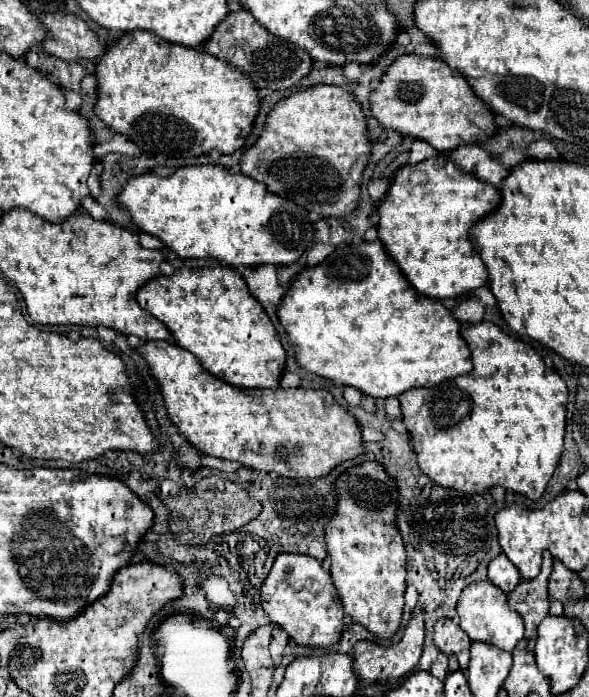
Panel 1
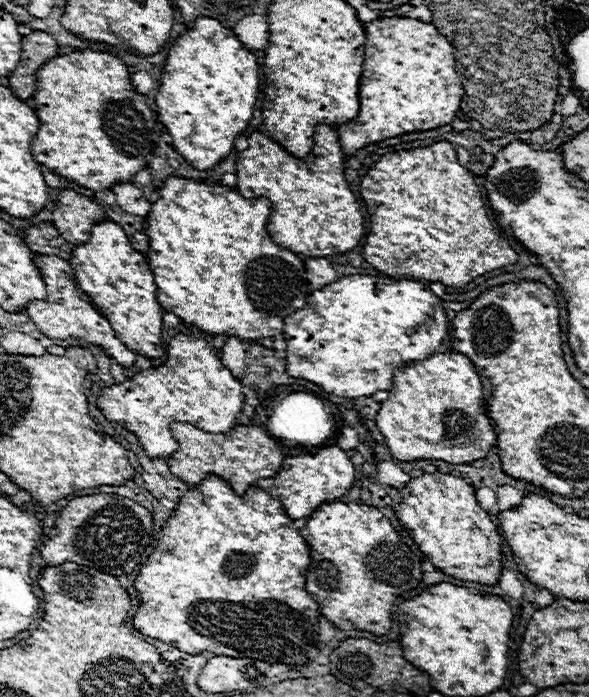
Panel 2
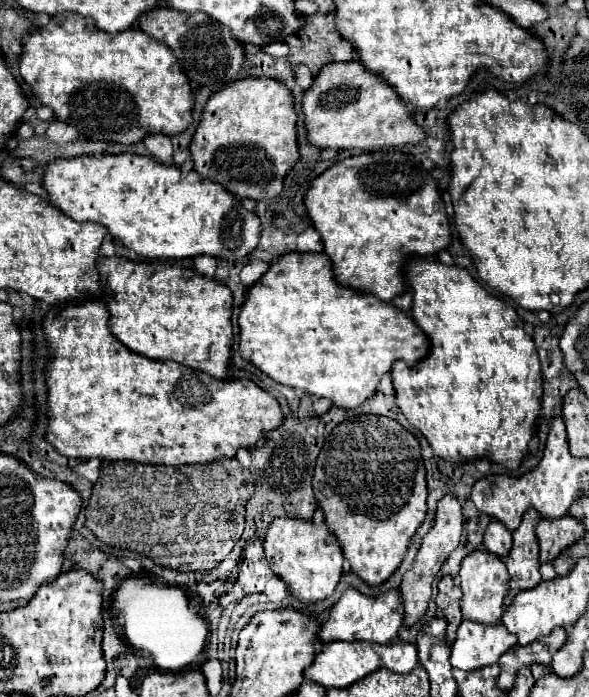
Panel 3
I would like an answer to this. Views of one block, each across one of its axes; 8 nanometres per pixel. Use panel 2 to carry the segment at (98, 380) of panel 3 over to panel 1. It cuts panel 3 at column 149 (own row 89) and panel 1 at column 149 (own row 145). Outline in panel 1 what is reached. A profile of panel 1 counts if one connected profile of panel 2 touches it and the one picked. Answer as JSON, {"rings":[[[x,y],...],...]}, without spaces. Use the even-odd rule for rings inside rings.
{"rings":[[[148,340],[136,346],[136,352],[148,362],[160,386],[170,422],[206,456],[234,460],[260,472],[312,480],[364,450],[356,418],[326,390],[238,388],[210,376],[190,352],[172,340]]]}

